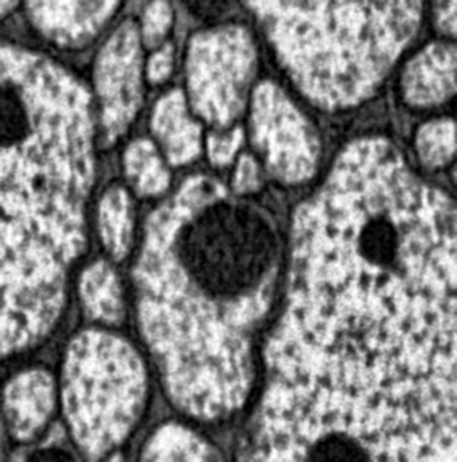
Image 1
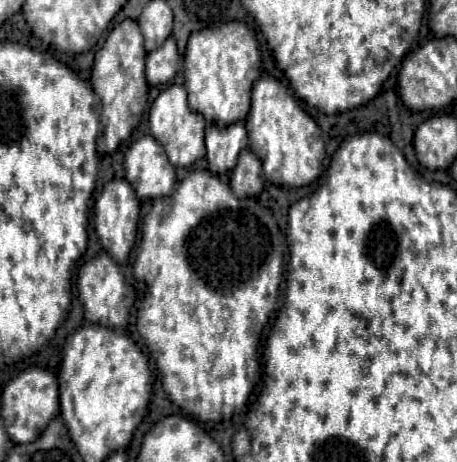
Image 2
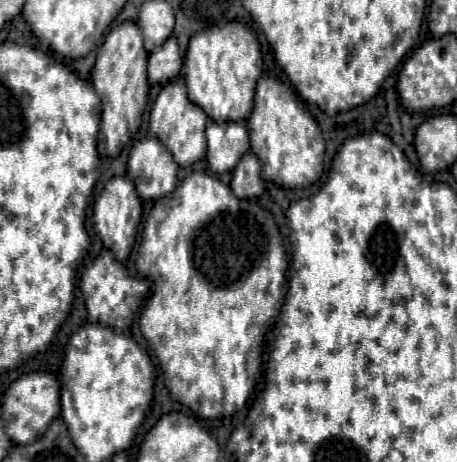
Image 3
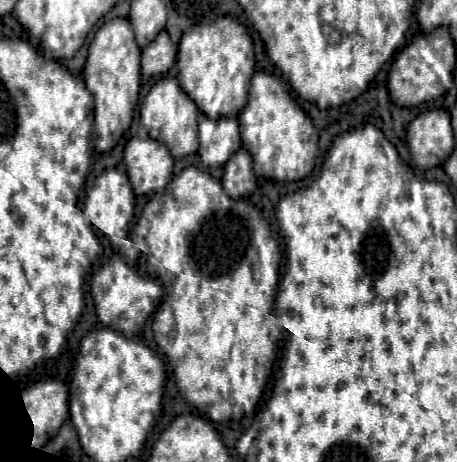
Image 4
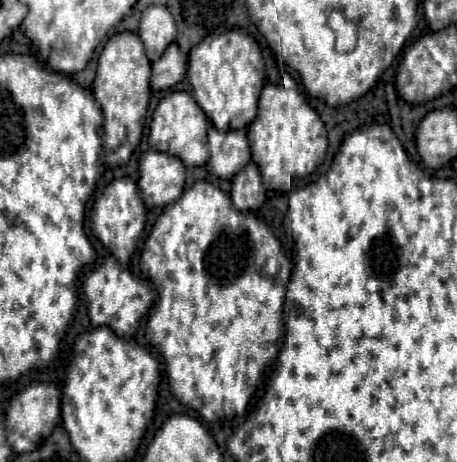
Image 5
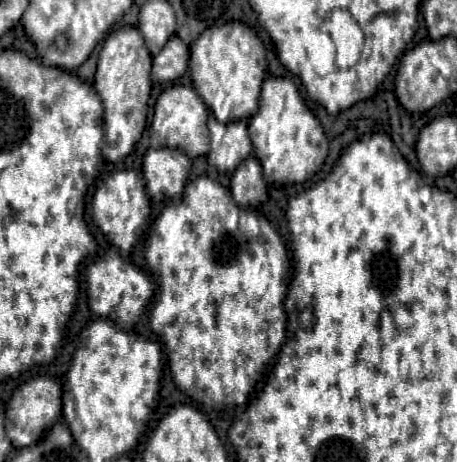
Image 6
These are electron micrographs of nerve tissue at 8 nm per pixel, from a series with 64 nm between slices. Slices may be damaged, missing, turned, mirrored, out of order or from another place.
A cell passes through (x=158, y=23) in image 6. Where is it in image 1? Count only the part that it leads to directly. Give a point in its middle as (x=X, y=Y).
(x=157, y=22)

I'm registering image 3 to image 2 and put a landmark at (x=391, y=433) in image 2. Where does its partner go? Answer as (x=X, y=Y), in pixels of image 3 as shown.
(x=391, y=433)

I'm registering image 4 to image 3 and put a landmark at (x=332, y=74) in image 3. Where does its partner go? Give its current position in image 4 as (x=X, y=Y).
(x=323, y=69)

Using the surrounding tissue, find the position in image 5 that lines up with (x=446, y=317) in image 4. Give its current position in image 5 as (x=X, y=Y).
(x=455, y=315)

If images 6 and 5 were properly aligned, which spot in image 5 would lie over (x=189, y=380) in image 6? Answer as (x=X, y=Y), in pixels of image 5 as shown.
(x=189, y=387)

